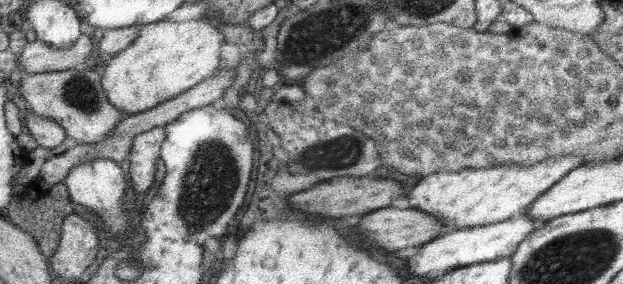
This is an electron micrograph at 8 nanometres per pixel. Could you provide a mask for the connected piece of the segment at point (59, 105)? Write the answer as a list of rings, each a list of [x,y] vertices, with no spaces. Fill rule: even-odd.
[[[21,67],[16,68],[21,73],[18,95],[25,99],[29,112],[43,115],[60,125],[66,137],[75,139],[77,145],[101,142],[115,129],[115,123],[125,116],[107,102],[100,85],[100,69],[93,71],[75,67],[49,74],[31,75],[22,71]]]

